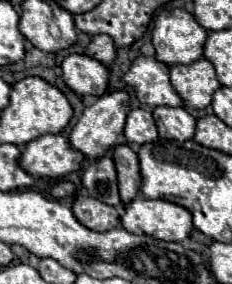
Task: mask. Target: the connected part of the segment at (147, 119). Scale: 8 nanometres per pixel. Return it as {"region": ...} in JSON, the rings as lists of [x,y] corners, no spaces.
{"region":[[[150,108],[130,110],[130,114],[126,118],[124,136],[126,136],[128,144],[136,144],[136,146],[158,140],[158,130],[156,130],[156,124],[154,124],[152,110]]]}

